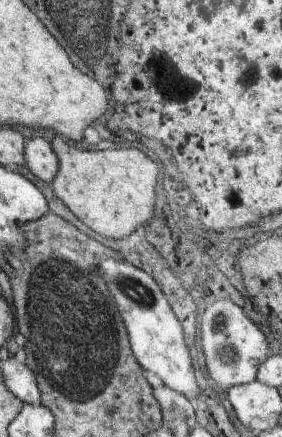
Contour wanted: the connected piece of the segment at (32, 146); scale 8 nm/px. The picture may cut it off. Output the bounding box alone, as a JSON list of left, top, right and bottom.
[24,137,59,184]

